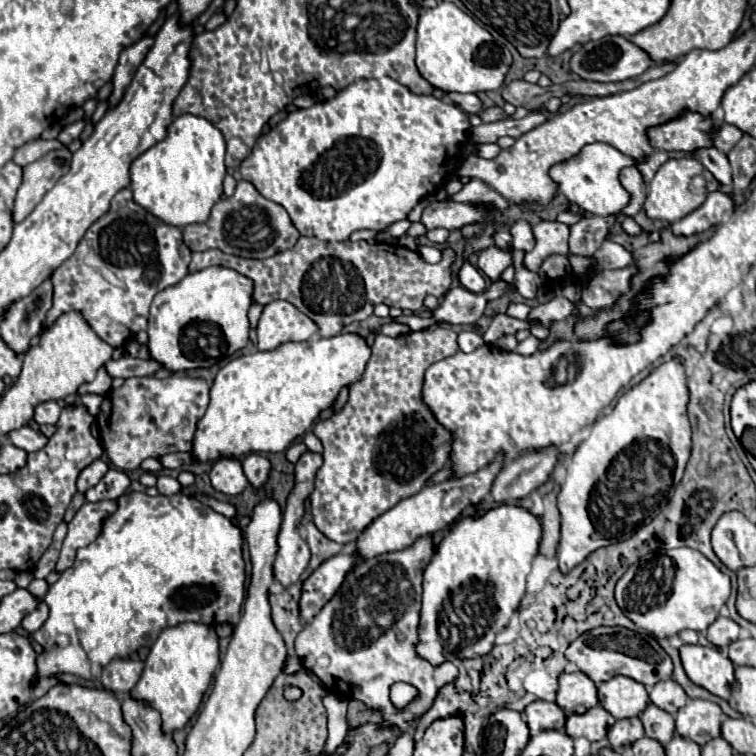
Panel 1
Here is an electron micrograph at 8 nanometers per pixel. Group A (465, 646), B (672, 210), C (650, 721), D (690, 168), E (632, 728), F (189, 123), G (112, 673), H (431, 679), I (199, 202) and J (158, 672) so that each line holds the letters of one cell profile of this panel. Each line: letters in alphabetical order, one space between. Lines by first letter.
A
B D
C
E
F I
G
H
J

